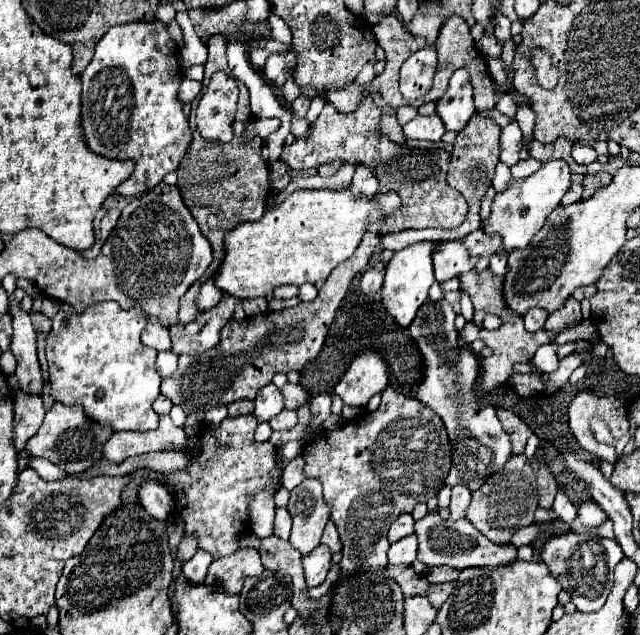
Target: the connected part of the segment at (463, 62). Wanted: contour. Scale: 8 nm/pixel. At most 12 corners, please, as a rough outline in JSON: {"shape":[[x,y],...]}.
{"shape":[[459,16],[443,24],[435,46],[439,66],[421,102],[437,102],[451,74],[471,76],[477,112],[493,108],[483,54]]}

